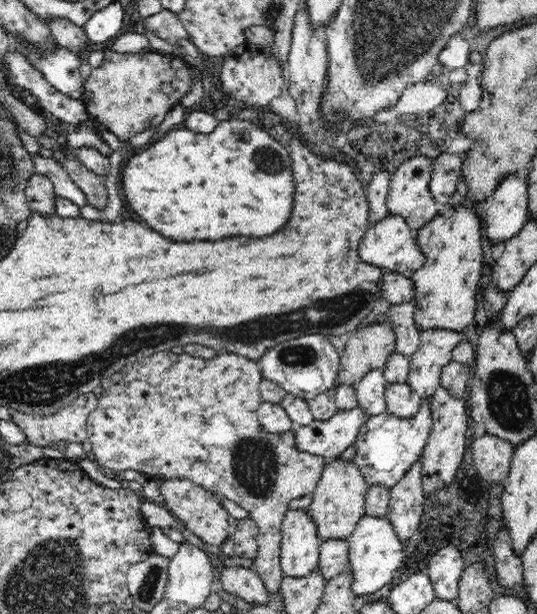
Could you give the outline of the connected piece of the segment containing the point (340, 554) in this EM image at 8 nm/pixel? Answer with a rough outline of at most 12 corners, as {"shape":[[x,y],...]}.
{"shape":[[346,540],[321,544],[317,566],[328,581],[350,570]]}

